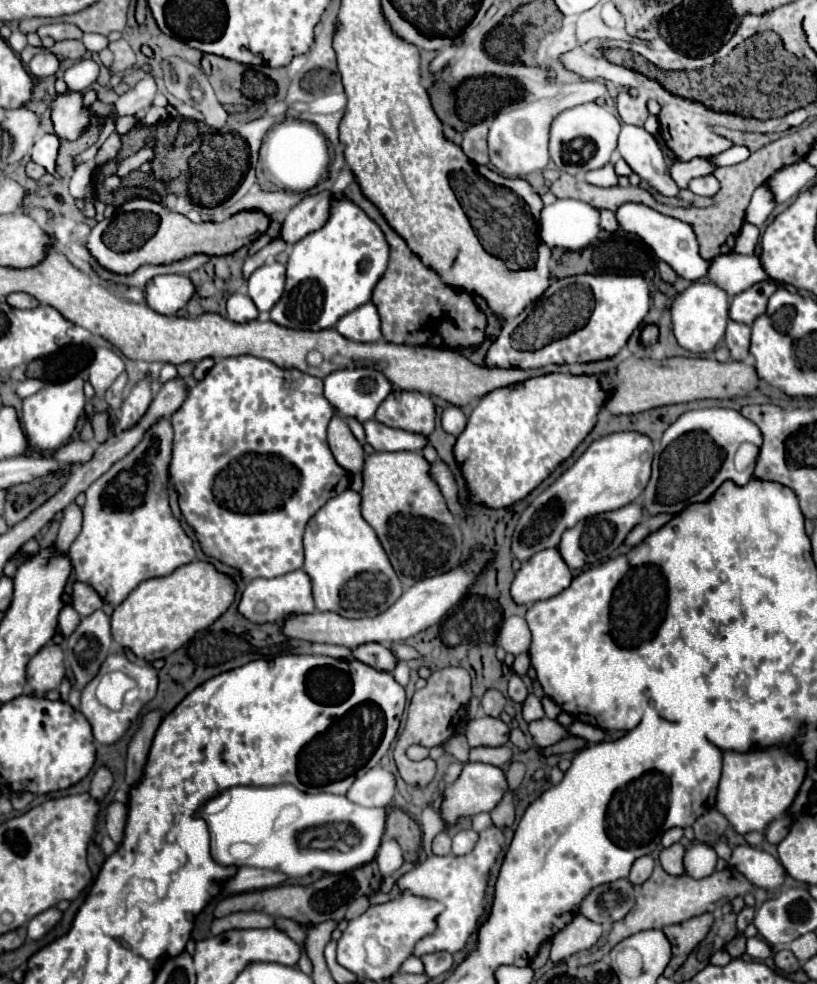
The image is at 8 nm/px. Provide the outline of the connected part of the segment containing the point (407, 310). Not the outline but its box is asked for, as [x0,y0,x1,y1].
[344,183,486,347]

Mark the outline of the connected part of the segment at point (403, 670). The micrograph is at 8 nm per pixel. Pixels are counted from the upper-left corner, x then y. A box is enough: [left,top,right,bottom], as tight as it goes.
[392,661,410,685]

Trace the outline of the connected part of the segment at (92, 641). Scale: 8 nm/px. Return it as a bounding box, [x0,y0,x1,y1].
[64,611,112,709]

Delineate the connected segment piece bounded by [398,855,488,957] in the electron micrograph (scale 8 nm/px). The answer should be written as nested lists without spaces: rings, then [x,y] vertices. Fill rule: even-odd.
[[[430,855],[424,863],[410,869],[398,879],[400,889],[410,889],[412,893],[418,893],[422,897],[430,897],[436,901],[442,901],[446,909],[438,917],[438,933],[434,937],[426,937],[422,943],[416,945],[414,955],[426,955],[426,953],[458,953],[466,947],[472,933],[476,933],[478,919],[484,913],[484,897],[486,897],[486,885],[488,877],[484,877],[480,871],[476,871],[466,857],[456,855]]]

